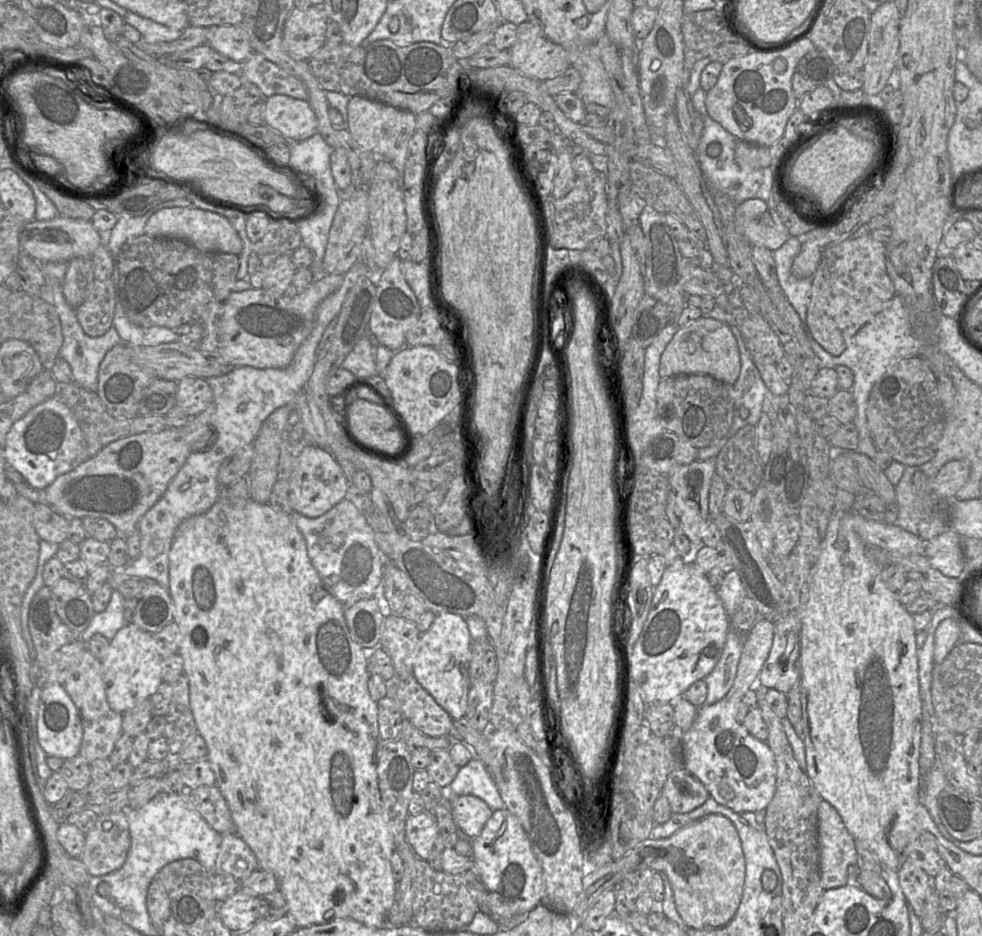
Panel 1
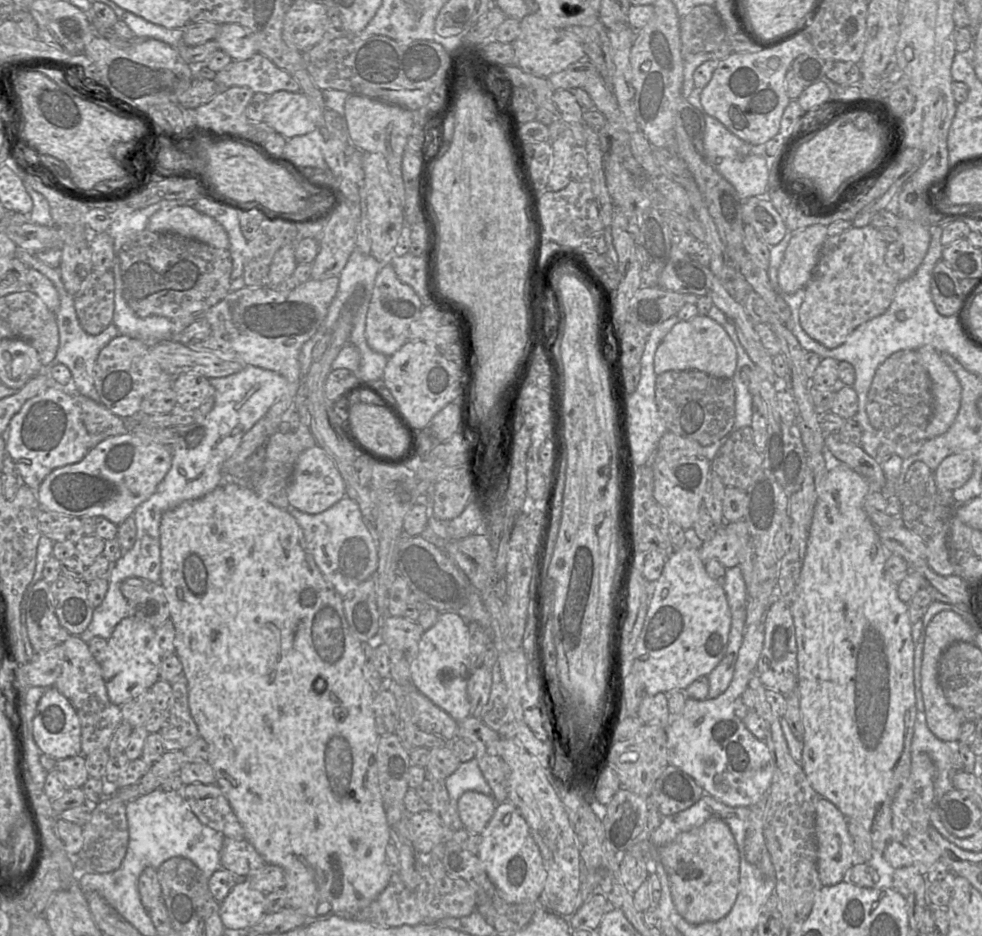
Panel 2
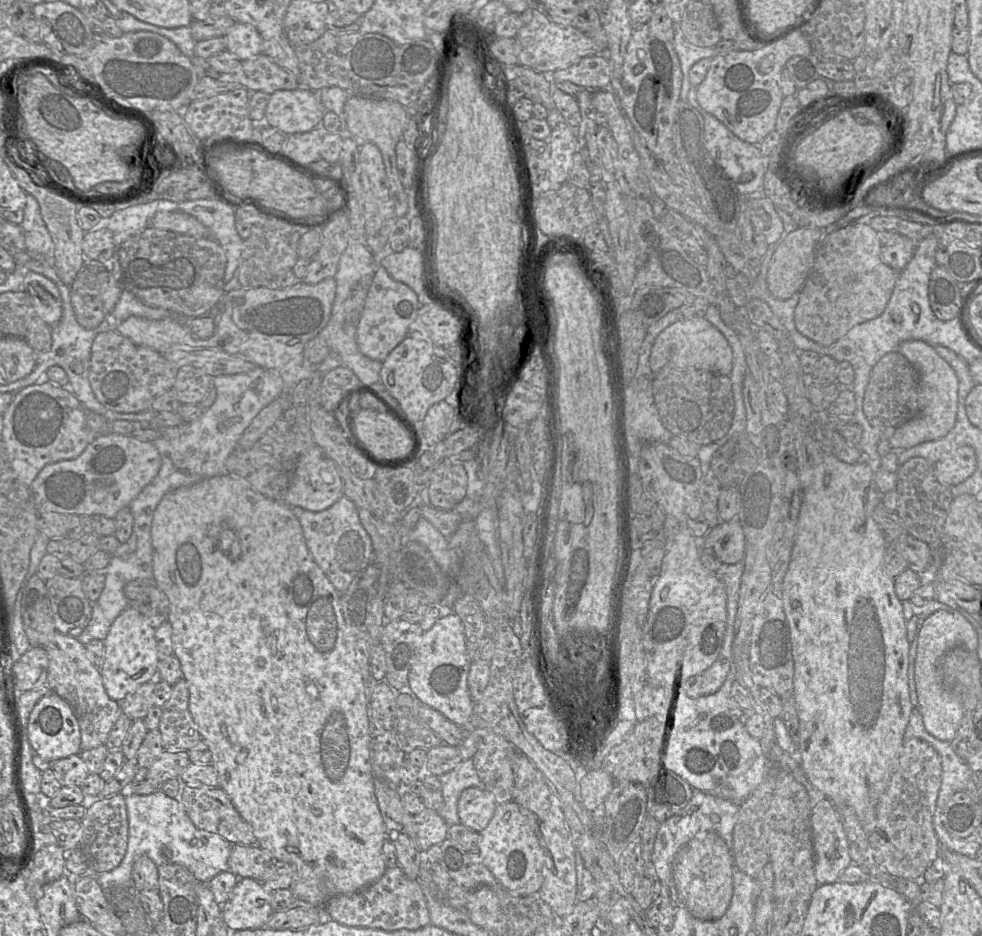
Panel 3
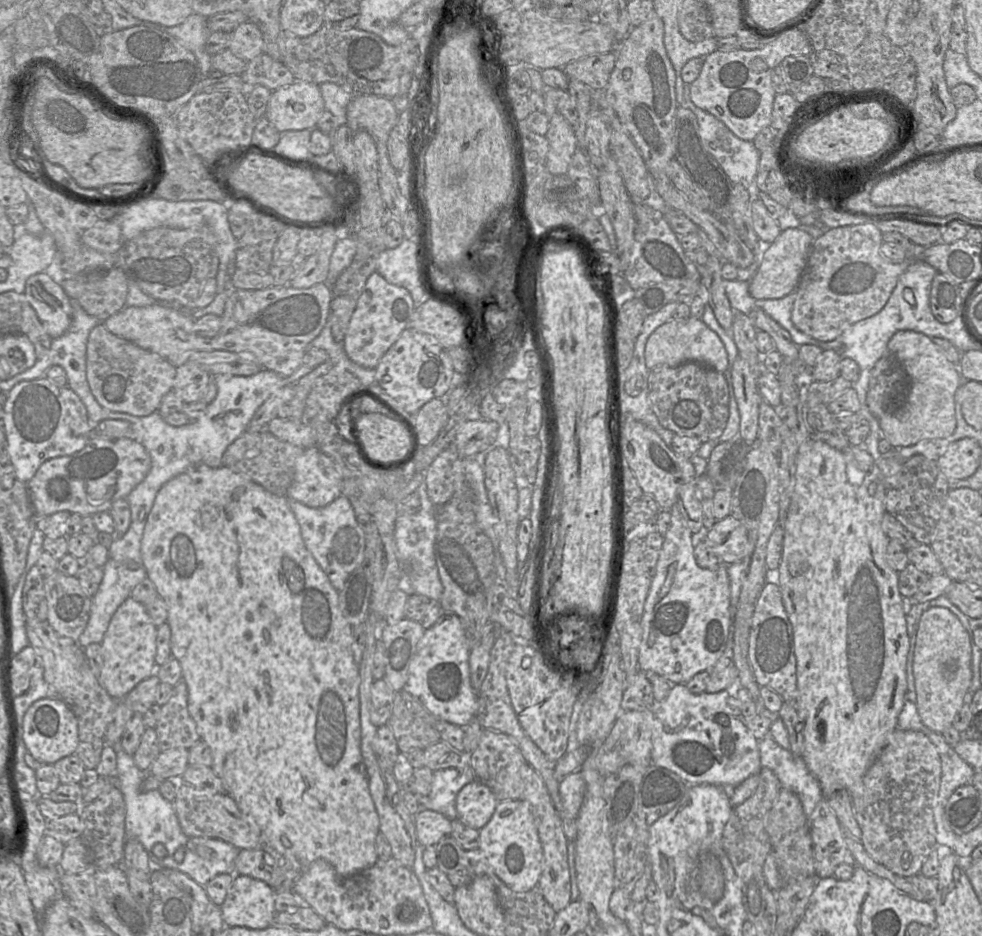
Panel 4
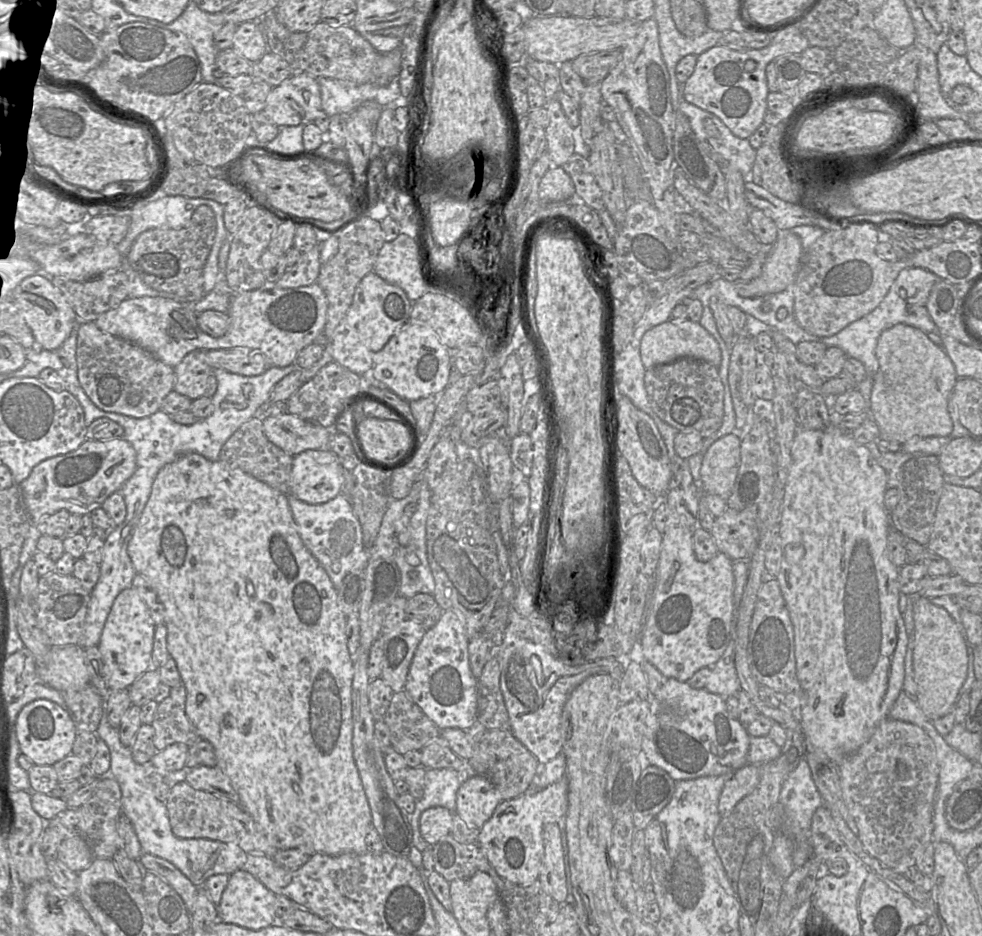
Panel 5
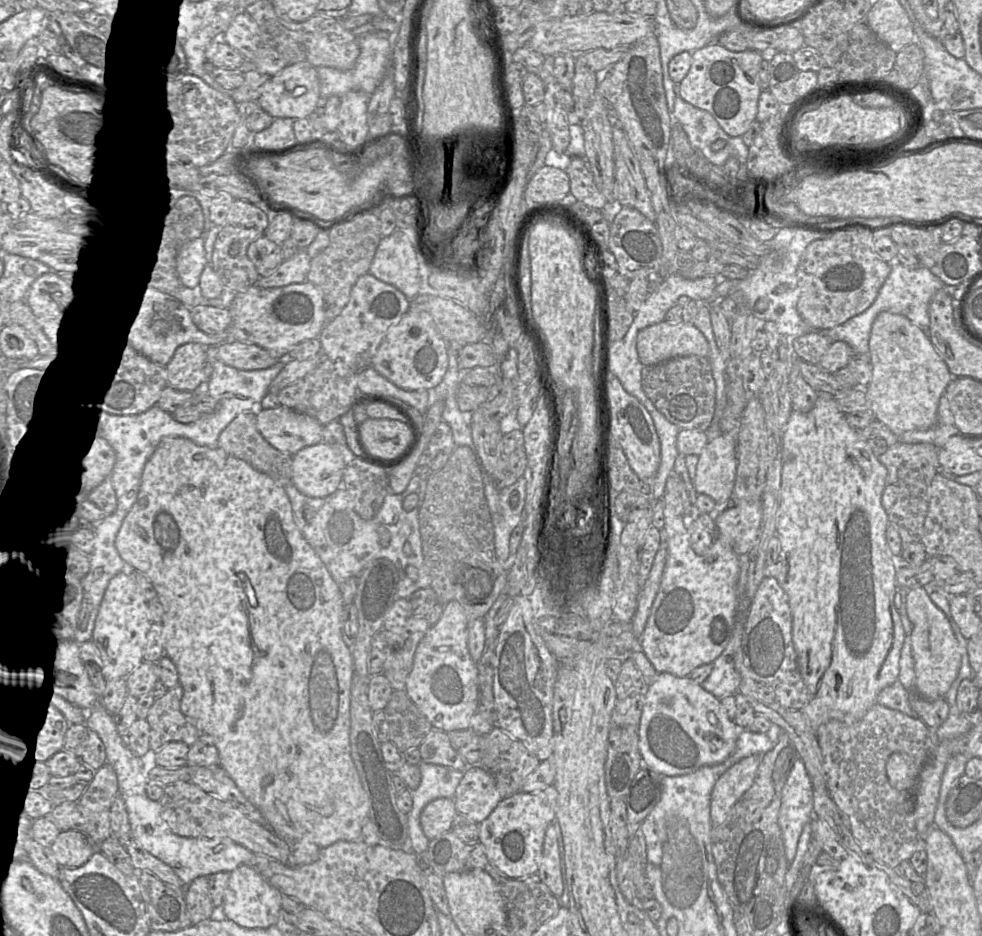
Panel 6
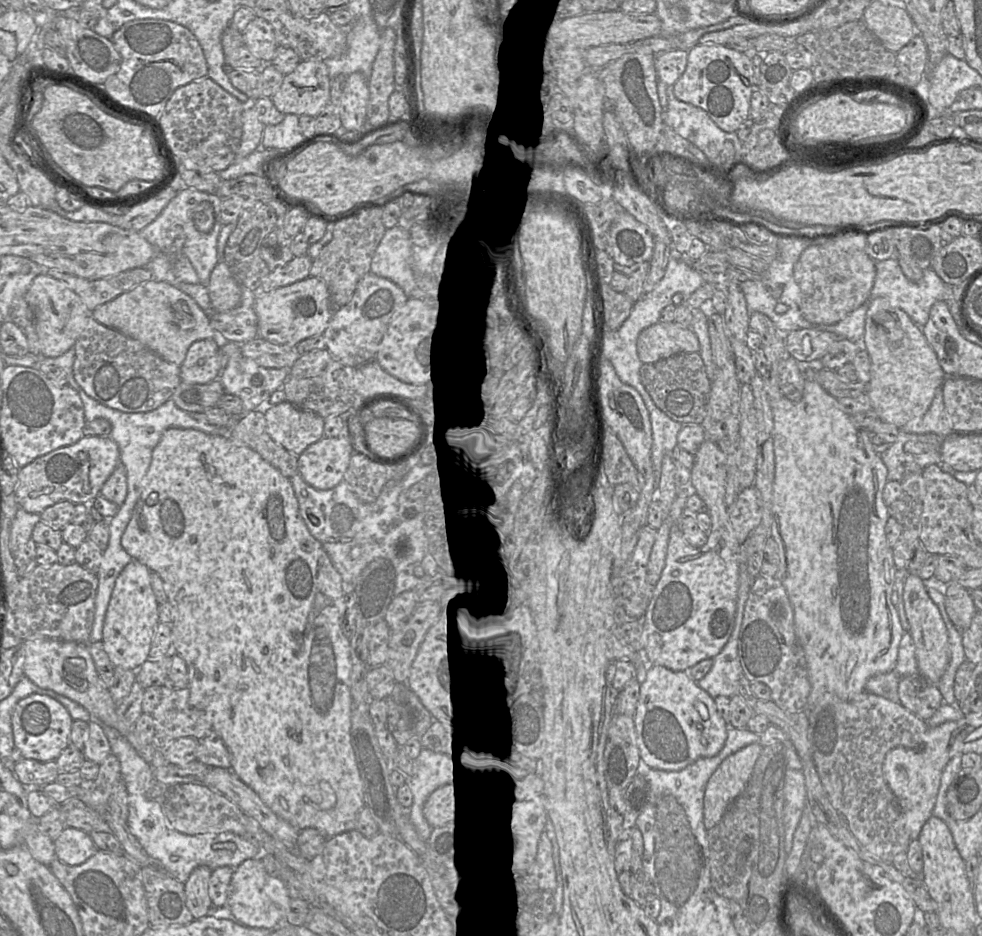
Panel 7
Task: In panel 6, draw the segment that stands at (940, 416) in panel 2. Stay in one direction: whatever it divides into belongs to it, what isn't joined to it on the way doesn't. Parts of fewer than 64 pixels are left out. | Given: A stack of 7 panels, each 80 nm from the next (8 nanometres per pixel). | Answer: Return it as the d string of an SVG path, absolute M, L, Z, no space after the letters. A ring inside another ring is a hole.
M881 312L871 328L869 355L872 378L864 389L869 409L876 420L883 422L898 437L908 431L924 431L933 427L938 420L939 400L953 377L923 329L902 315Z

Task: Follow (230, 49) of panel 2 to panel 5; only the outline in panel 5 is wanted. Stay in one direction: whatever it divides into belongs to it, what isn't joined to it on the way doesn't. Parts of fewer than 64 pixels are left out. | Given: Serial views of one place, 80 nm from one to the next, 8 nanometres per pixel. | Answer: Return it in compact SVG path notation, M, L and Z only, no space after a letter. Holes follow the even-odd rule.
M246 21L238 25L232 48L251 63L258 62L268 47L258 21Z

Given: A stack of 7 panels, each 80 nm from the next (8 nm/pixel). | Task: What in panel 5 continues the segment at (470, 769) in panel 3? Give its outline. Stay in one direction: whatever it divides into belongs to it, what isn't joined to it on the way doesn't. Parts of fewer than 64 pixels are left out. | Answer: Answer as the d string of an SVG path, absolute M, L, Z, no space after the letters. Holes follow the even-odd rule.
M467 767L464 769L426 769L425 787L422 798L416 800L415 809L409 815L409 822L412 829L413 846L423 852L430 847L421 836L419 821L421 813L435 806L447 808L456 813L456 795L459 787L465 782L473 772Z

